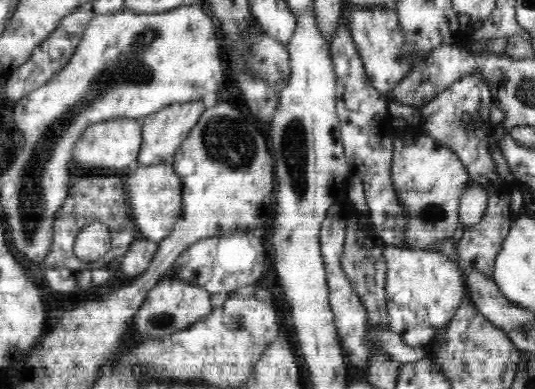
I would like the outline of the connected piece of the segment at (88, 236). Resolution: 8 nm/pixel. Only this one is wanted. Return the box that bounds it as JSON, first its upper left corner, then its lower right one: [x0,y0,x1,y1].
[74,221,111,261]

